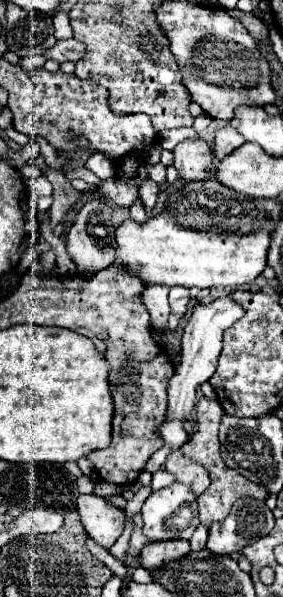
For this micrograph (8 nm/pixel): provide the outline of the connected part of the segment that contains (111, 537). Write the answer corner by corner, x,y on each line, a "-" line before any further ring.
79,495
77,511
87,533
105,549
117,541
125,529
125,511
97,495

